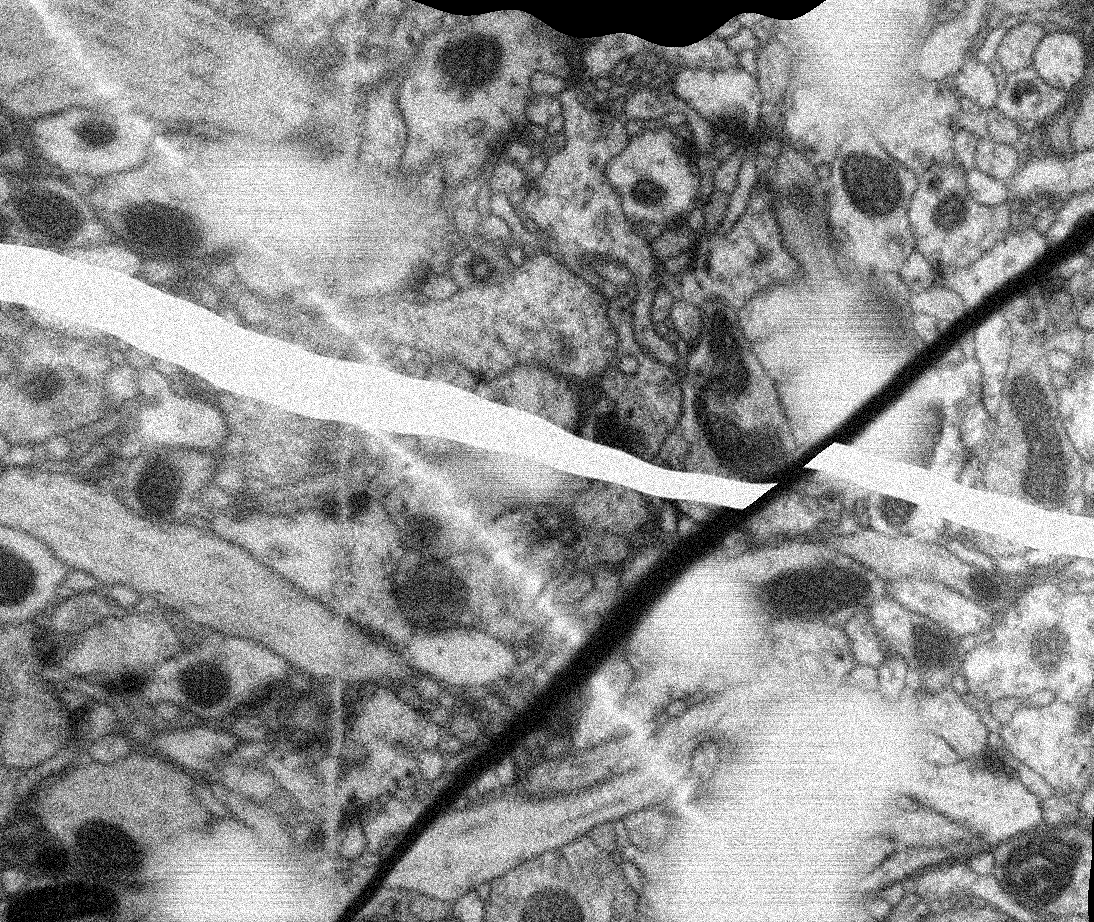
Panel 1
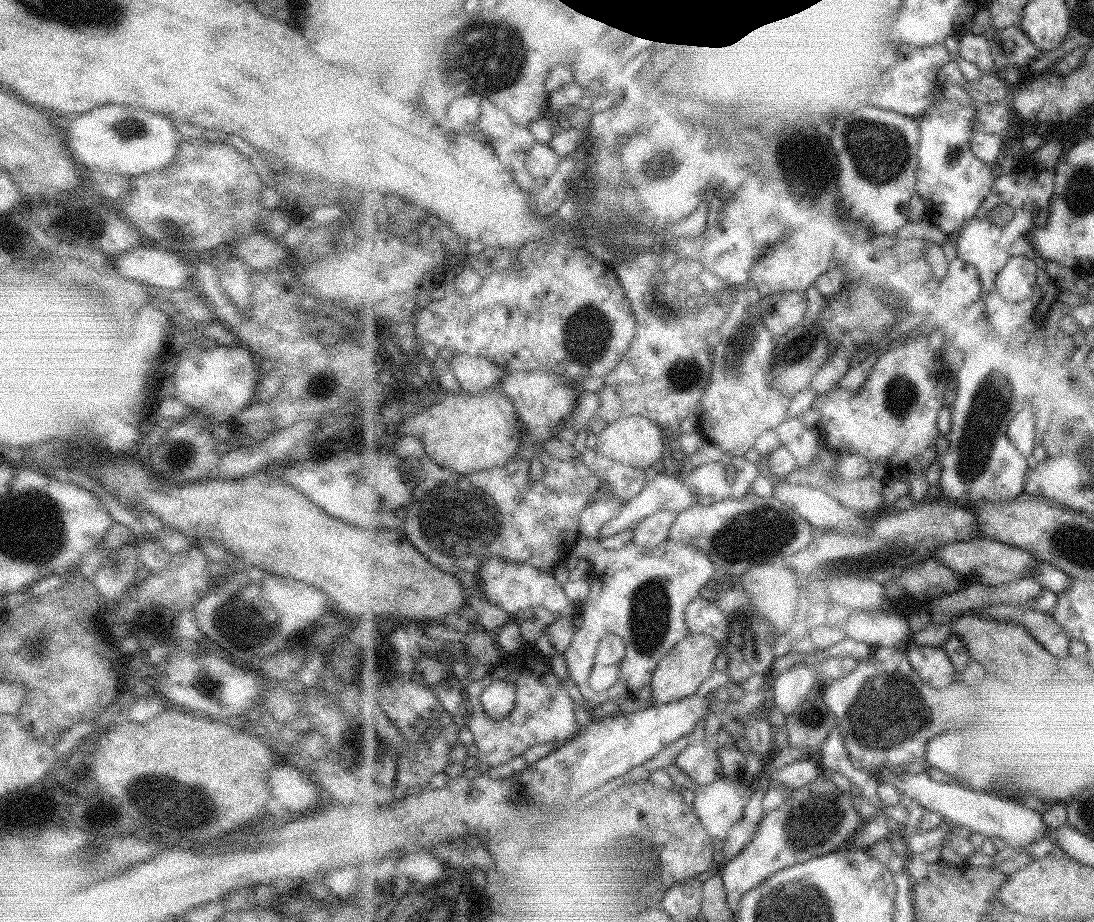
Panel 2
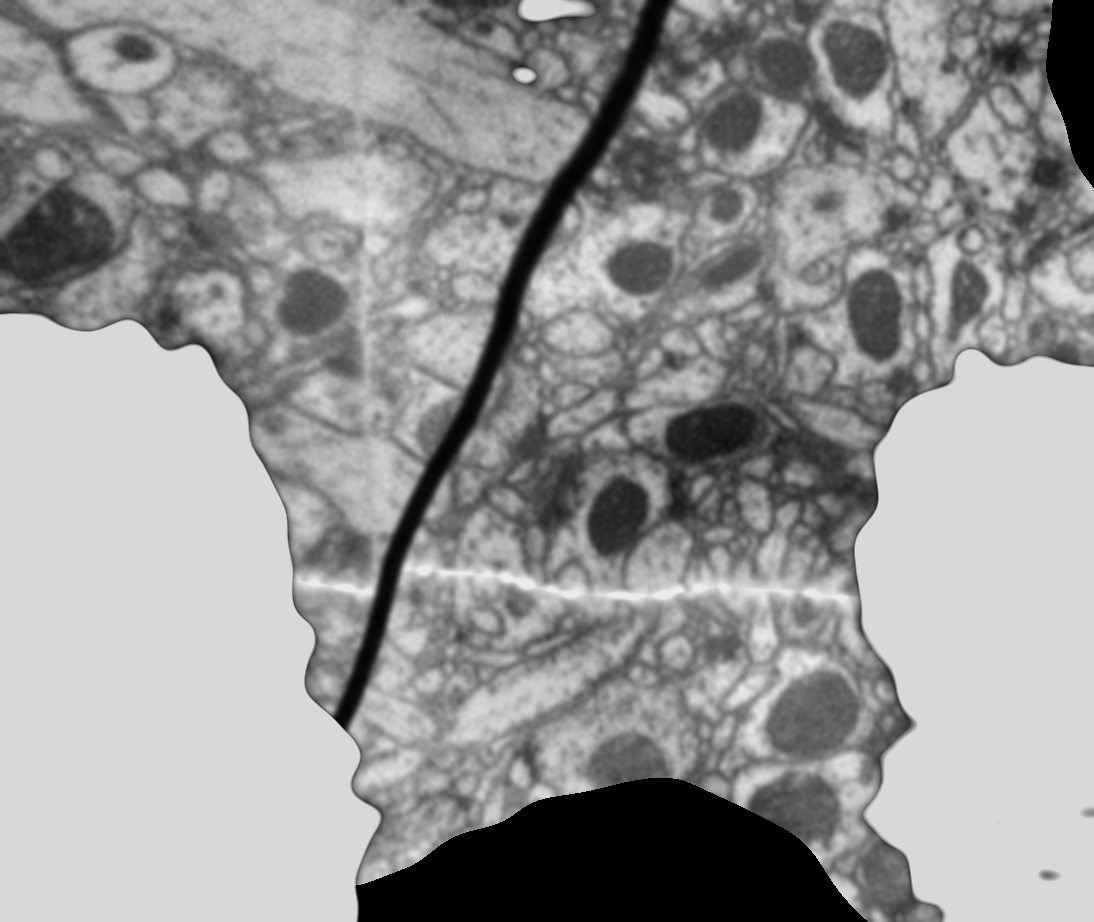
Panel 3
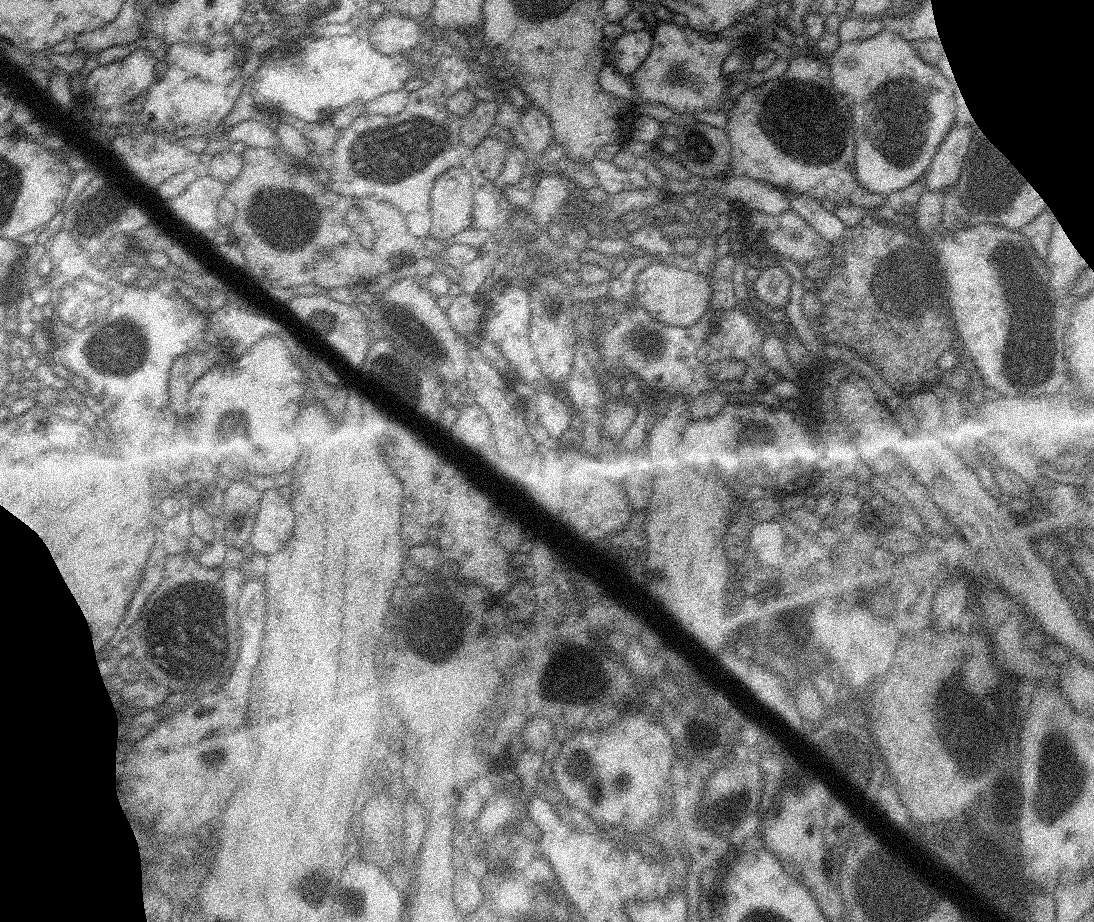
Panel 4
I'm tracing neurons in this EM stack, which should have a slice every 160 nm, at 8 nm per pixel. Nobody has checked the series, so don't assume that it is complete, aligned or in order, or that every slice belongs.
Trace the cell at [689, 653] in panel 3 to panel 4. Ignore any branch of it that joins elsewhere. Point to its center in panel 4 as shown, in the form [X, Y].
[773, 284]

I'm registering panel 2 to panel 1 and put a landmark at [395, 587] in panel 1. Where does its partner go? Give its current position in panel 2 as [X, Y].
[419, 513]

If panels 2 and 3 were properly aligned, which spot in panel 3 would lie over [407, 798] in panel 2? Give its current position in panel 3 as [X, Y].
[394, 693]

